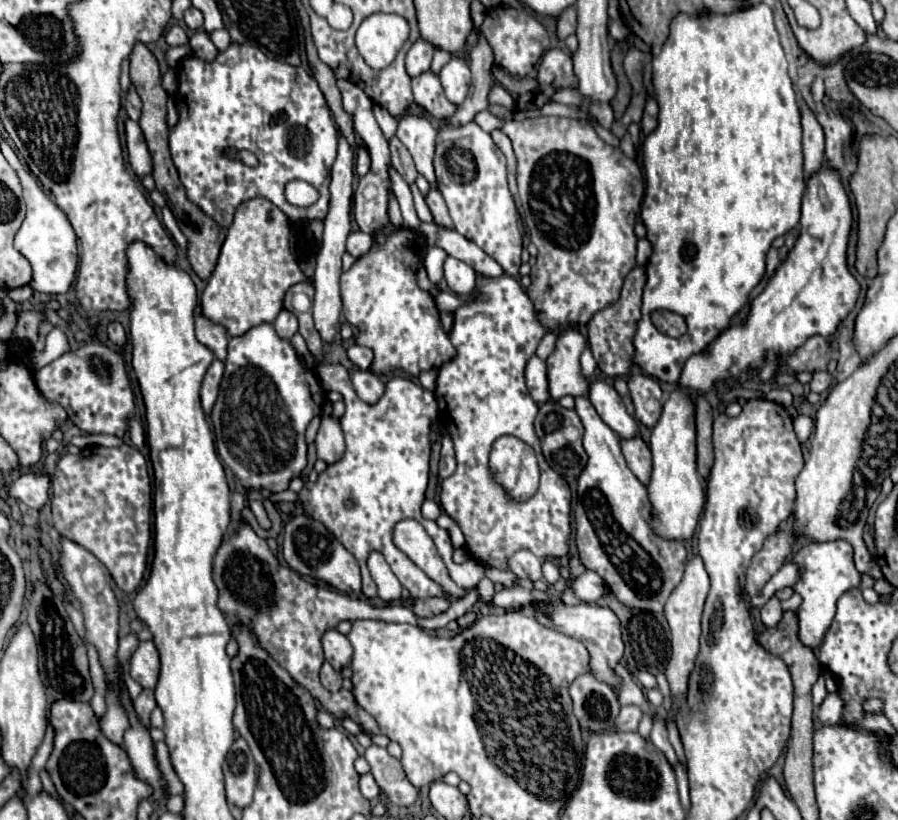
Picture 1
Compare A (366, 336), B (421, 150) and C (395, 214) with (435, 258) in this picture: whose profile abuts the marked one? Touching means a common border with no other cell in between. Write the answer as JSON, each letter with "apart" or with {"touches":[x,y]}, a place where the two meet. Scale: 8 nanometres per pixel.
{"A":{"touches":[423,255]},"B":"apart","C":"apart"}

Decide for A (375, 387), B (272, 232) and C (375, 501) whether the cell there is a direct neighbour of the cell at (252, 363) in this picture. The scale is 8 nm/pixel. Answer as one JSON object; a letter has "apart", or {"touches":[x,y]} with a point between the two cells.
{"A":"apart","B":{"touches":[251,328]},"C":{"touches":[319,382]}}

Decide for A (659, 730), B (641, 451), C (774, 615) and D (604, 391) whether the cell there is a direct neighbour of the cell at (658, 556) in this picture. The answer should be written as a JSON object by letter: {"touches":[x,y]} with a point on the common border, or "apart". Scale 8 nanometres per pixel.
{"A":"apart","B":{"touches":[628,465]},"C":"apart","D":{"touches":[602,419]}}

